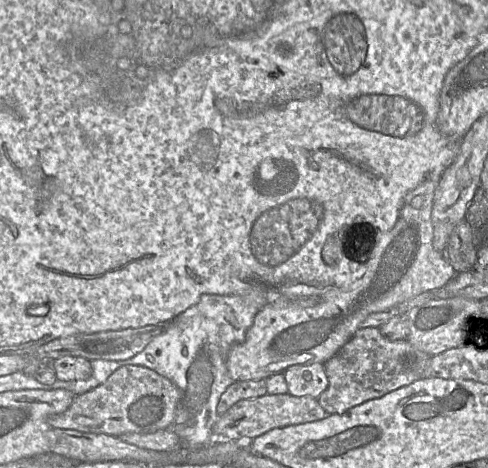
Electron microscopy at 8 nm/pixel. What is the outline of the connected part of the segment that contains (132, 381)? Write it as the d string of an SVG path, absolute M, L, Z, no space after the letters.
M124 365L103 384L76 395L69 408L51 417L49 424L53 428L116 437L127 433L148 434L170 429L179 398L179 389L166 377L144 366Z

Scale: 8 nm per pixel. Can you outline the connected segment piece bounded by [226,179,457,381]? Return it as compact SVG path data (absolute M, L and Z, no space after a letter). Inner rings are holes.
M426 179L421 184L419 184L416 188L414 188L413 190L411 190L410 192L407 193L407 195L404 198L404 202L403 202L402 208L400 210L399 217L398 217L398 220L397 220L396 224L394 225L394 227L390 231L386 232L385 234L383 234L380 237L378 243L376 244L376 248L374 250L372 258L370 259L370 262L368 263L367 272L365 273L365 275L360 280L356 281L353 285L351 285L349 287L346 287L346 288L317 288L317 287L309 286L309 285L305 285L305 284L288 284L288 285L284 285L284 286L282 286L280 288L274 288L274 289L279 289L279 291L280 291L279 295L273 301L268 303L264 308L262 308L257 313L257 315L254 318L252 326L248 329L248 331L246 333L244 341L241 342L241 343L235 344L231 348L231 350L230 350L230 352L228 354L226 365L227 365L227 370L228 370L228 373L229 373L230 377L234 381L261 380L261 379L267 379L268 377L270 377L273 374L284 373L290 366L293 366L293 365L298 365L298 364L308 365L308 364L312 364L312 363L316 363L316 362L317 363L325 363L331 357L333 357L354 336L354 334L362 327L362 323L369 317L369 315L371 315L373 313L377 313L377 312L384 312L384 311L394 310L395 307L403 304L407 300L409 300L409 299L411 299L411 298L413 298L413 297L415 297L415 296L417 296L417 295L419 295L419 294L421 294L423 292L433 291L433 290L439 289L439 288L445 286L447 283L449 283L455 277L457 272L452 267L452 265L447 261L447 259L444 256L444 253L435 250L434 247L433 247L433 225L432 225L432 220L431 220L431 214L432 214L432 208L433 208L433 203L434 203L434 195L435 195L435 192L436 192L439 180L440 179ZM310 296L318 296L319 297L319 302L316 303L313 306L301 306L301 305L299 305L299 303L298 303L299 298L307 298L307 297L310 297Z

